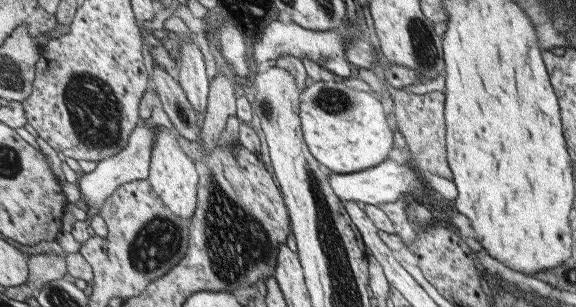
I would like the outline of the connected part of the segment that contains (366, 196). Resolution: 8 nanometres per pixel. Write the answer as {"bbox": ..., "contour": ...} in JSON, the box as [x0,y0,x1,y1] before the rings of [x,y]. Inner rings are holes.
{"bbox":[329,160,424,205],"contour":[[[385,160],[376,168],[356,172],[356,174],[338,174],[333,170],[329,174],[329,183],[335,195],[342,200],[352,200],[354,202],[364,202],[366,205],[378,205],[380,203],[390,203],[398,200],[403,194],[420,194],[424,183],[417,174],[416,169],[408,161],[405,165],[398,165],[392,160]]]}

